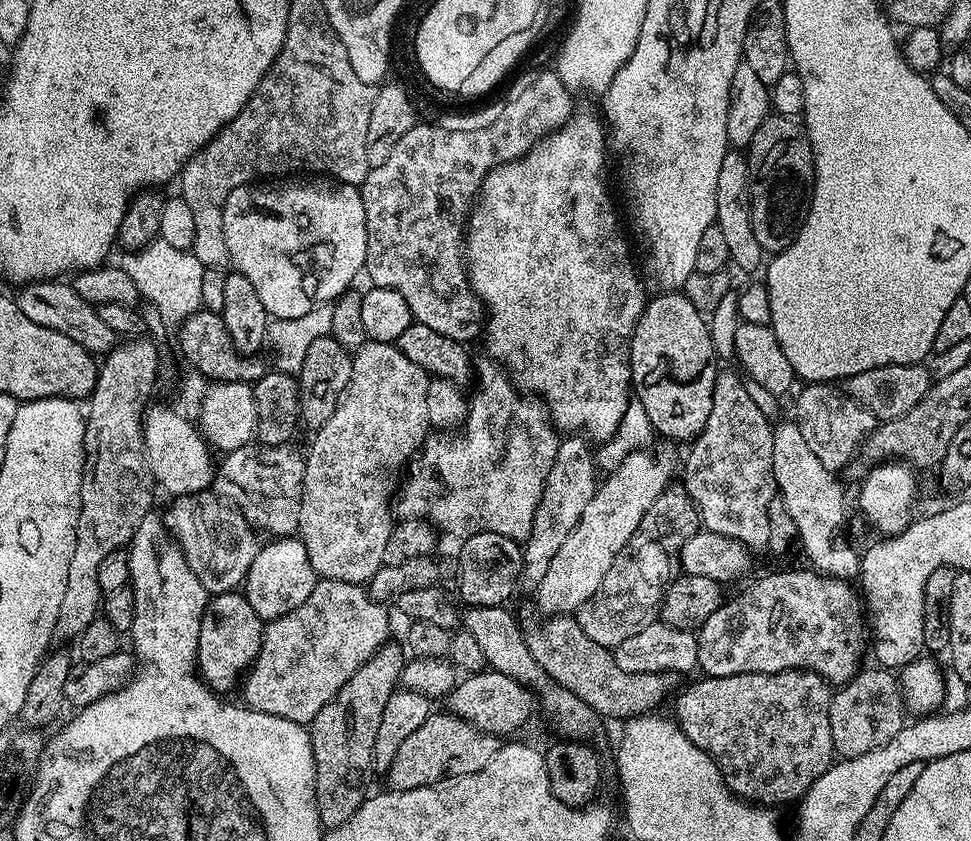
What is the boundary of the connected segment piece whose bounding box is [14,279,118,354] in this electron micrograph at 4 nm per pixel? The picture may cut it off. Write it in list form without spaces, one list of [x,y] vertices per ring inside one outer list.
[[[59,279],[38,280],[34,284],[23,285],[19,291],[14,296],[16,305],[26,318],[30,318],[30,322],[38,322],[38,326],[46,326],[50,330],[58,330],[58,334],[66,334],[66,338],[74,338],[78,346],[93,354],[108,354],[117,347],[118,337],[110,326],[102,323],[97,305],[79,297],[71,283]]]

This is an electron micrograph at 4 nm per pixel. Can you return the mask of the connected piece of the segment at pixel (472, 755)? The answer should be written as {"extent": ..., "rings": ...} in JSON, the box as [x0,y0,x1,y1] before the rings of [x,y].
{"extent":[386,710,501,792],"rings":[[[447,710],[433,711],[432,715],[402,742],[394,762],[388,767],[386,779],[389,789],[405,792],[415,788],[431,788],[441,780],[453,776],[465,776],[482,770],[494,758],[500,748],[501,741],[490,732],[483,732],[470,722],[459,720]]]}

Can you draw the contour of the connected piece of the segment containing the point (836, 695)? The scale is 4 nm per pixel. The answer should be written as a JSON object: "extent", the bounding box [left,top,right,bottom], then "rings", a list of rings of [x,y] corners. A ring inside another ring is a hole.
{"extent":[830,666,906,760],"rings":[[[879,666],[871,667],[865,667],[857,672],[847,684],[837,687],[832,693],[830,702],[832,746],[835,755],[846,760],[858,758],[858,754],[866,754],[866,750],[878,750],[878,746],[886,746],[886,742],[890,742],[890,738],[894,738],[894,734],[898,734],[898,730],[902,730],[906,723],[904,694],[900,690],[897,673]]]}

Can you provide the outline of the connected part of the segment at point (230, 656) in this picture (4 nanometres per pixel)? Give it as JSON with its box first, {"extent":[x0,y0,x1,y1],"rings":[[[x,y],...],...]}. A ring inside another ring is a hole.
{"extent":[195,591,265,694],"rings":[[[239,591],[224,592],[209,599],[200,623],[195,663],[200,664],[199,675],[213,692],[228,694],[224,692],[241,683],[242,677],[256,661],[265,627],[265,621],[254,614],[254,608]]]}

